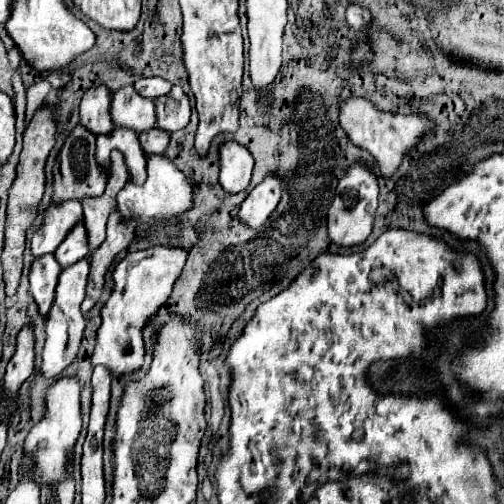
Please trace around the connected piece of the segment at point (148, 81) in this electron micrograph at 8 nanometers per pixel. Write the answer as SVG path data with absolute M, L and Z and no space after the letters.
M141 77L135 81L135 89L141 93L141 95L147 95L151 99L157 99L159 95L167 93L167 89L171 89L171 81L163 79L163 77Z

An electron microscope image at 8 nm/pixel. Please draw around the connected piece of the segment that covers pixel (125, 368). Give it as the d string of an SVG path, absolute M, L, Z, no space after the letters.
M155 245L149 249L141 249L141 251L133 251L129 253L113 271L113 291L111 297L107 299L105 307L101 309L101 317L103 323L97 329L97 343L95 343L95 351L93 351L93 365L105 365L111 369L113 377L119 375L131 375L135 373L141 365L143 365L143 355L145 355L145 343L143 343L143 327L149 323L149 319L157 313L157 309L161 305L167 303L173 283L177 281L177 277L181 275L181 269L187 261L187 247L171 247L171 245Z

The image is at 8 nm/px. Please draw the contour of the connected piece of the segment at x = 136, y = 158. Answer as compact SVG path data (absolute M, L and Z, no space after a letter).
M117 127L107 135L97 135L97 159L99 163L103 163L105 169L109 169L111 159L109 153L113 149L123 151L125 159L127 159L127 167L129 167L129 177L135 179L135 183L143 183L143 175L147 175L145 171L145 155L139 143L139 135L131 129L123 129Z

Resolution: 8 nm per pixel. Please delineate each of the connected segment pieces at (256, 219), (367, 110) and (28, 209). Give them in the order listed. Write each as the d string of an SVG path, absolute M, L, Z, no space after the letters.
M269 173L241 203L239 215L245 225L259 229L269 215L275 211L281 199L281 177L277 173Z
M363 97L339 99L339 123L357 147L367 149L375 157L383 177L391 177L403 161L405 153L409 153L425 133L433 131L433 123L423 115L393 115L377 109Z
M41 107L35 117L31 119L31 123L27 125L25 133L23 133L23 149L21 149L21 157L19 157L19 165L17 165L17 179L13 183L13 187L9 189L9 201L7 201L7 225L5 225L5 247L3 247L3 255L1 255L1 263L3 263L3 279L5 279L5 293L7 297L15 295L17 287L19 287L19 279L21 279L21 271L23 271L23 251L25 251L25 233L29 229L29 225L33 223L35 215L37 215L37 207L39 201L43 197L43 189L45 189L45 161L47 155L51 151L51 147L55 145L55 135L57 135L57 127L55 127L55 113L49 107Z

